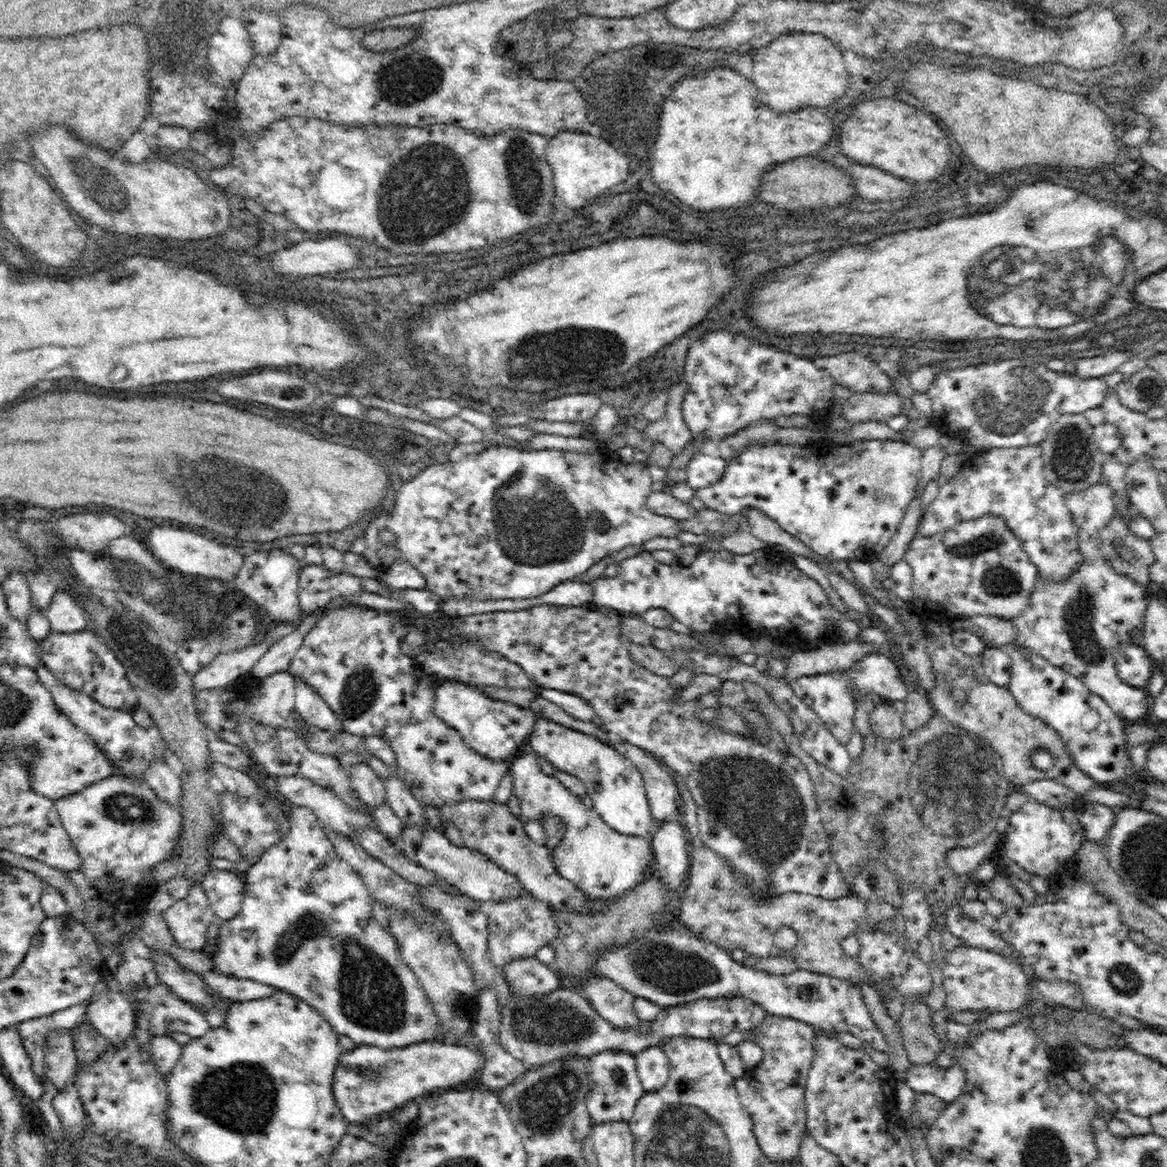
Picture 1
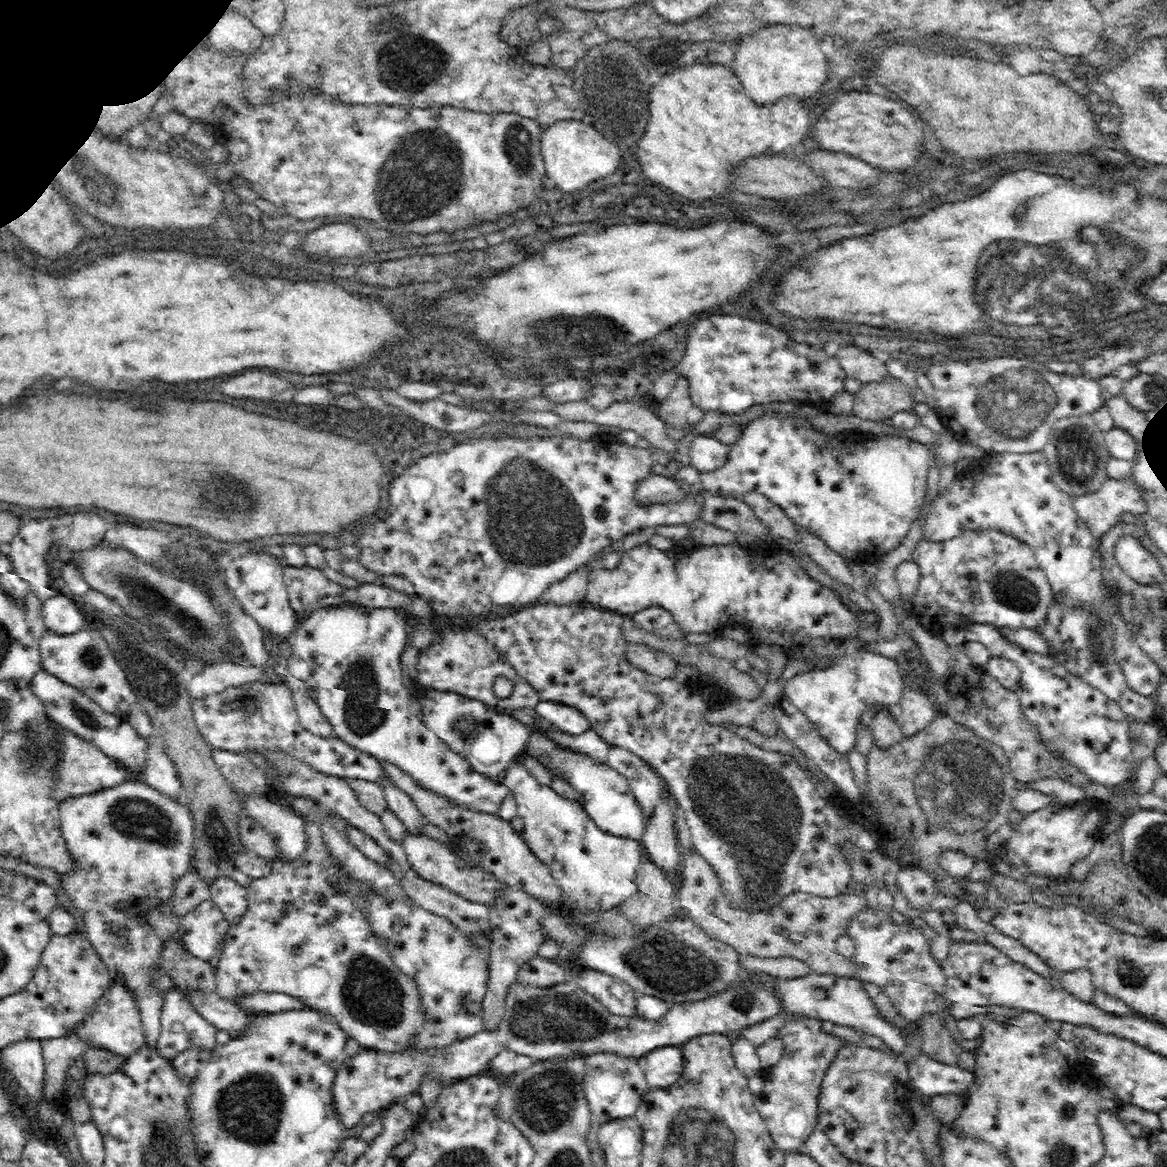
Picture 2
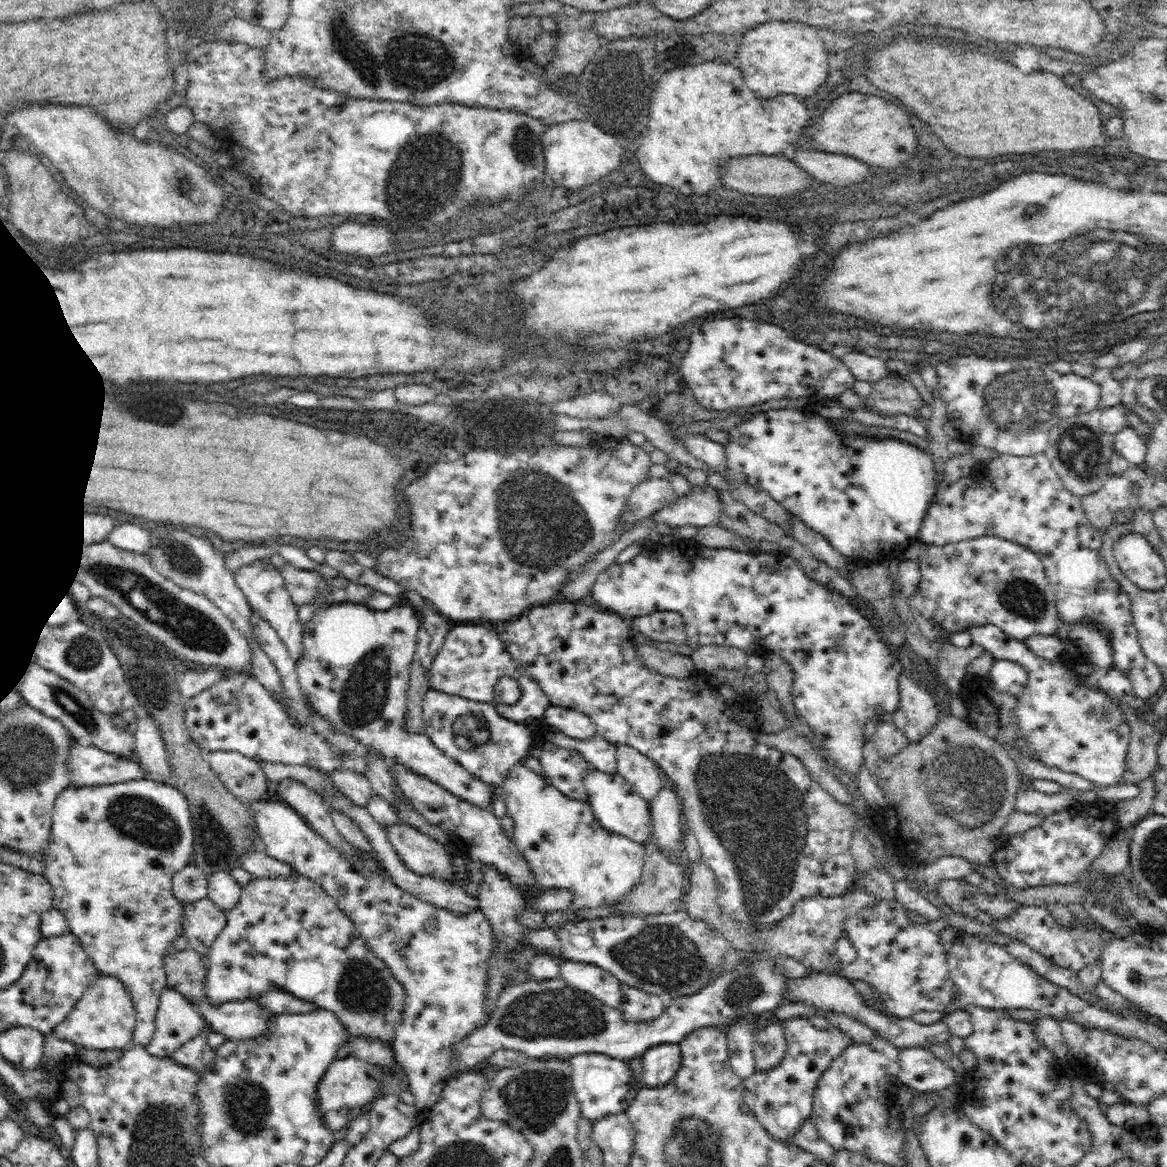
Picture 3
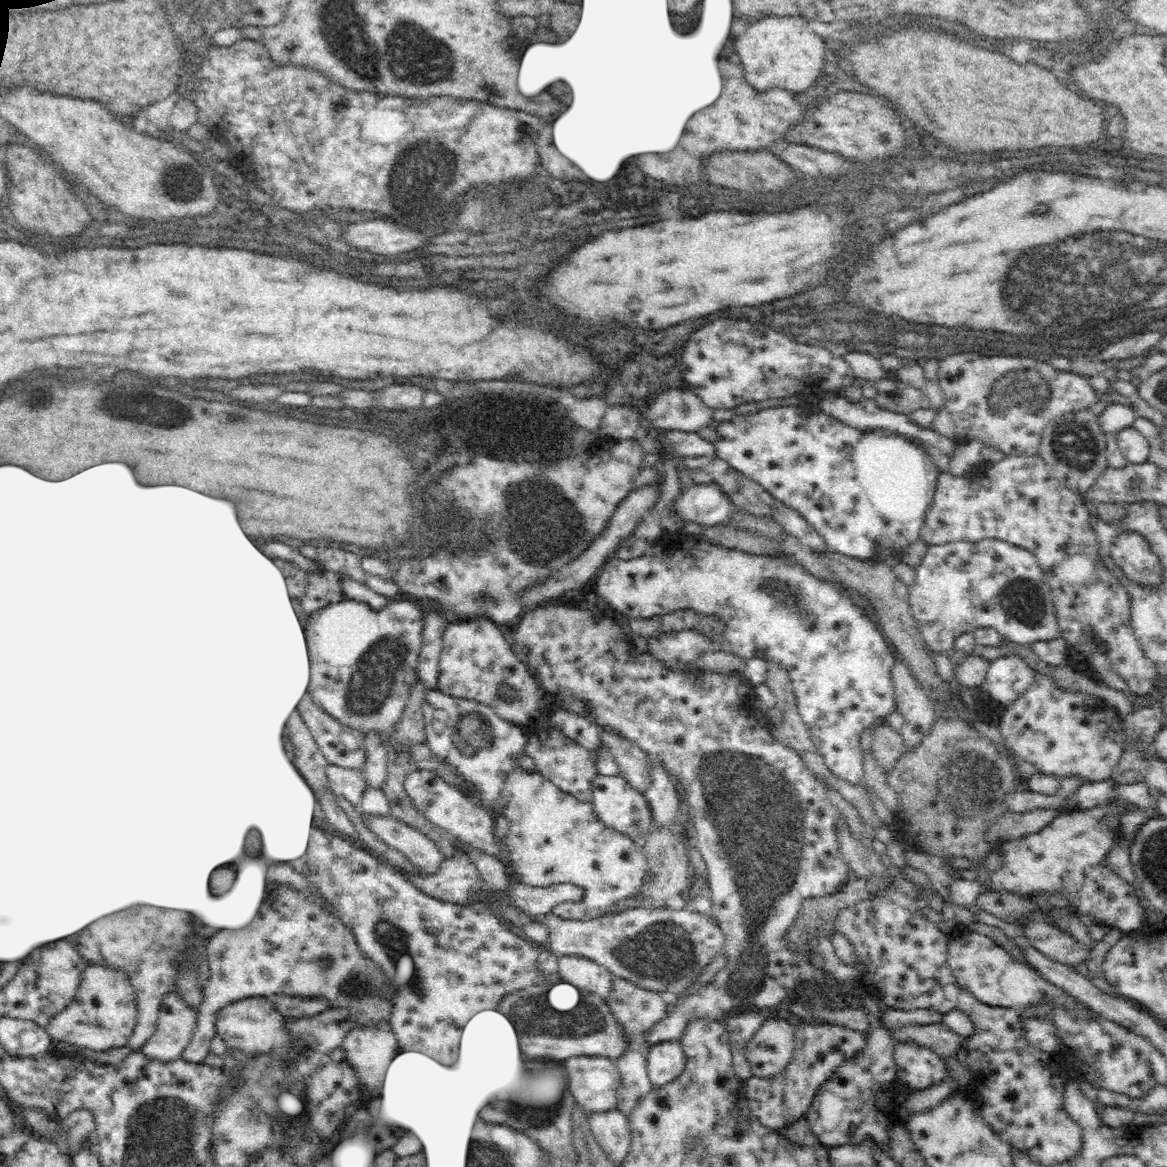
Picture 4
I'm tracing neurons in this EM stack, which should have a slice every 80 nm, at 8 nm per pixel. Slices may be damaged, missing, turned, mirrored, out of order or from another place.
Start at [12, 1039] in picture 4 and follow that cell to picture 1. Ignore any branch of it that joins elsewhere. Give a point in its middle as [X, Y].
[14, 1053]

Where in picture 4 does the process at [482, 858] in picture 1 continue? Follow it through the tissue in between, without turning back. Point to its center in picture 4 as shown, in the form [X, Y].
[426, 857]

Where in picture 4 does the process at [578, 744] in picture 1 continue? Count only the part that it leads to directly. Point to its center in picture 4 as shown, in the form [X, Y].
[616, 803]

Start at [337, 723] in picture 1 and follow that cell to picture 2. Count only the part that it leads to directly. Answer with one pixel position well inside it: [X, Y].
[311, 715]

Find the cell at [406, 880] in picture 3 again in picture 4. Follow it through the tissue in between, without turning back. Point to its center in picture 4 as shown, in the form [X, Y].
[452, 884]

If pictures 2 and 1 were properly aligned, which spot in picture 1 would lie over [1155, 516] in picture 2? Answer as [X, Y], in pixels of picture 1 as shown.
[1143, 507]

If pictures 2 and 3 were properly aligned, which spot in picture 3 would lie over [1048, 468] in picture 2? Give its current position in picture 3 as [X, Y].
[1054, 471]

